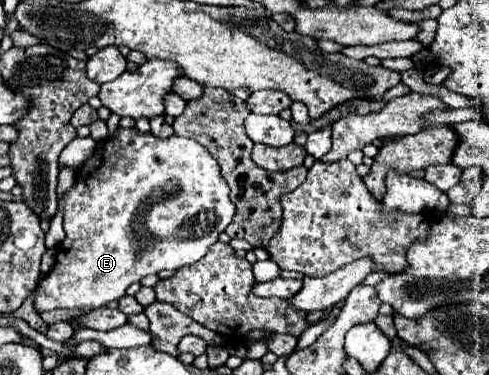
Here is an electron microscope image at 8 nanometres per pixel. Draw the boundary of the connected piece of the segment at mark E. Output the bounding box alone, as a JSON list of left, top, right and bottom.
[33,128,235,313]

